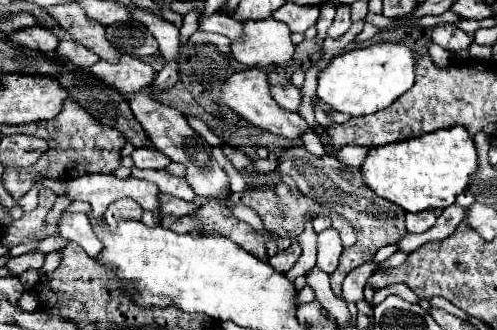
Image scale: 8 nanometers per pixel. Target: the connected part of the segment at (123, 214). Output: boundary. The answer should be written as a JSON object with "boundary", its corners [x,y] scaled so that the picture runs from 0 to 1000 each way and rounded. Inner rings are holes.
{"boundary":[[[241,603],[241,609],[225,615],[225,621],[217,627],[217,639],[209,645],[209,664],[217,670],[217,682],[221,682],[225,700],[233,694],[233,676],[237,676],[241,664],[274,664],[274,670],[278,670],[282,658],[286,658],[282,621],[278,621],[274,609],[266,609],[266,603]]]}

